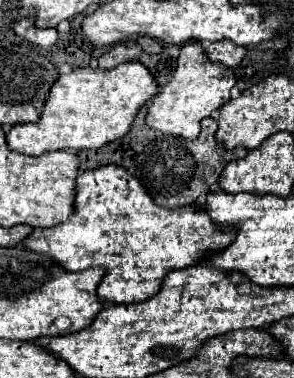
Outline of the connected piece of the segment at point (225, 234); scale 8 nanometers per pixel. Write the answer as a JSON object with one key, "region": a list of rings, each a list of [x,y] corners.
{"region":[[[108,164],[108,166],[100,166],[100,168],[94,168],[94,170],[86,170],[82,172],[78,178],[76,178],[76,196],[74,196],[74,212],[72,216],[62,222],[62,224],[56,224],[56,226],[50,226],[50,228],[34,228],[32,234],[28,234],[20,246],[24,250],[32,250],[36,254],[42,254],[42,256],[50,256],[60,268],[66,268],[66,270],[86,270],[86,268],[104,268],[106,274],[102,276],[98,288],[96,288],[96,294],[100,300],[104,300],[106,304],[130,304],[130,302],[142,302],[144,298],[152,298],[158,288],[160,288],[160,280],[168,274],[168,270],[180,270],[180,268],[186,268],[186,266],[192,266],[192,264],[198,264],[204,256],[204,252],[216,252],[220,248],[226,248],[230,242],[234,240],[234,232],[232,230],[218,230],[212,220],[208,218],[206,212],[198,210],[198,208],[178,208],[178,210],[168,210],[168,208],[160,208],[154,204],[154,200],[144,192],[144,188],[140,186],[140,182],[130,176],[122,166],[116,166],[116,164]]]}

